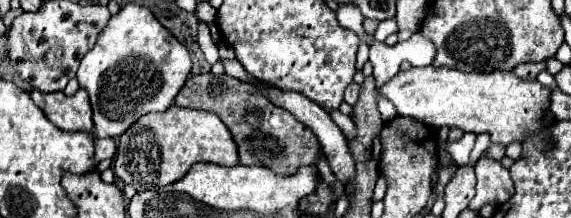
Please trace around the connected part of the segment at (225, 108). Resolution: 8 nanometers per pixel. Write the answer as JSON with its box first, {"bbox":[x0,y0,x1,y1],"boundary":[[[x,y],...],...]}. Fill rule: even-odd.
{"bbox":[176,73,324,175],"boundary":[[[202,73],[188,77],[186,85],[176,95],[176,105],[218,113],[238,145],[238,159],[242,165],[260,165],[280,175],[294,175],[300,167],[318,165],[318,159],[324,153],[314,133],[282,107],[270,103],[260,91],[250,91],[250,83],[226,73]]]}

